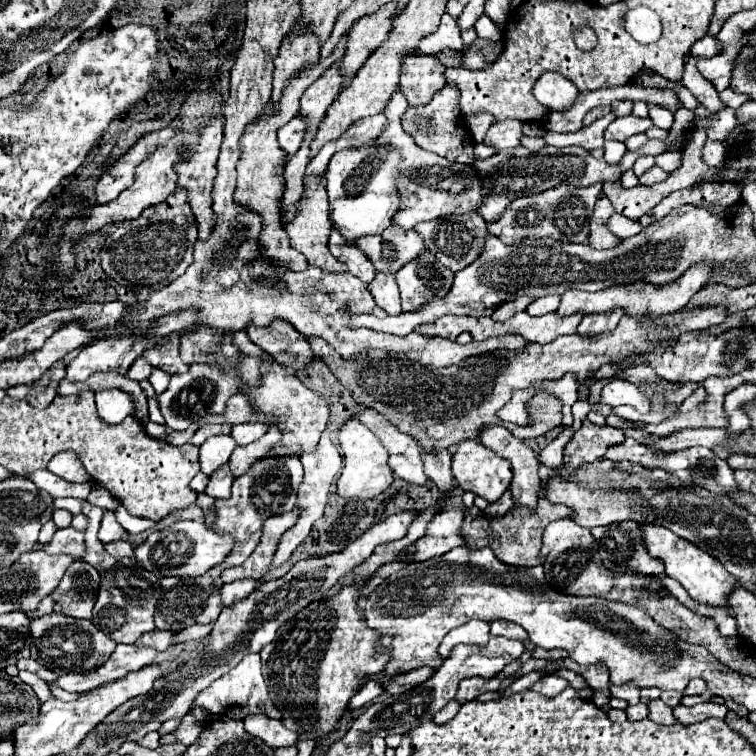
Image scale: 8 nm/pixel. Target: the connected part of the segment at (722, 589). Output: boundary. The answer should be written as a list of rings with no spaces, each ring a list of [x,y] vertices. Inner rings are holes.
[[[642,523],[642,541],[646,541],[646,551],[650,551],[650,557],[662,559],[666,565],[666,575],[680,581],[684,589],[690,593],[692,599],[712,605],[712,607],[728,607],[728,595],[740,587],[740,583],[706,551],[692,545],[690,541],[674,535],[670,529],[664,529],[660,525],[644,525]]]

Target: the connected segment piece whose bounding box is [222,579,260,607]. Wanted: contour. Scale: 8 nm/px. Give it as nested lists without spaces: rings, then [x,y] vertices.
[[[240,579],[240,581],[234,581],[234,583],[224,585],[224,589],[222,589],[222,603],[224,603],[224,607],[232,605],[232,603],[238,601],[238,599],[244,599],[248,593],[252,593],[252,589],[254,589],[258,583],[260,583],[260,581]]]

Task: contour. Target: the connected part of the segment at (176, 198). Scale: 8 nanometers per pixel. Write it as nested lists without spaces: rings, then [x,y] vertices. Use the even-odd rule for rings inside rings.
[[[176,189],[166,201],[144,209],[138,219],[110,227],[100,251],[100,265],[110,279],[132,291],[162,289],[180,277],[192,263],[196,235],[198,231],[190,205],[186,203],[186,191]]]

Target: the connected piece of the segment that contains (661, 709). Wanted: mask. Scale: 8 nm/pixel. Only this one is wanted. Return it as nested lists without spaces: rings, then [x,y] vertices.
[[[660,699],[650,701],[648,703],[648,711],[650,711],[648,717],[652,721],[656,721],[656,723],[662,723],[662,725],[674,725],[676,723],[676,719],[672,715],[672,709],[664,701],[660,701]]]

